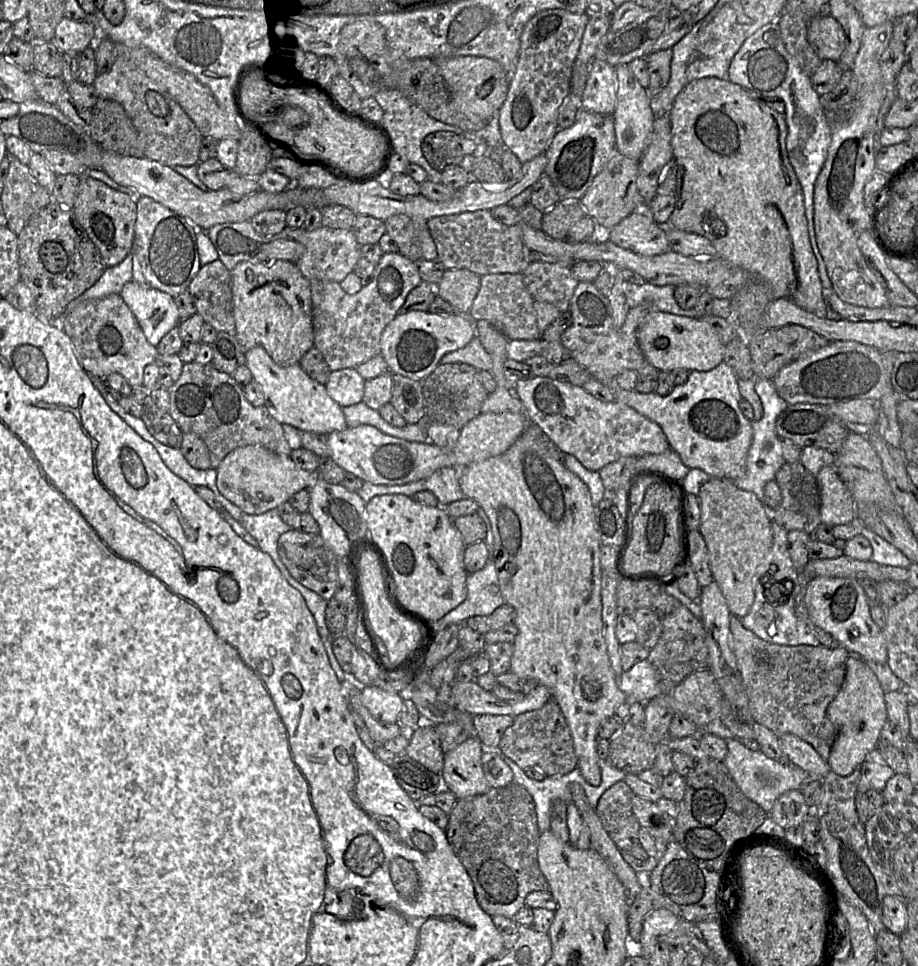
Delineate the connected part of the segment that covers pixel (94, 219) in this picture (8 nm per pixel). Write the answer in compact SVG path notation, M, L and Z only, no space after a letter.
M82 176L72 207L77 222L98 248L103 263L112 267L131 253L137 219L137 198L109 187L104 182Z

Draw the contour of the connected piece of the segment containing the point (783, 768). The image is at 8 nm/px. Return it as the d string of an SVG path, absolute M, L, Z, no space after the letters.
M735 737L724 738L727 744L727 755L723 760L732 779L740 791L758 804L767 814L771 811L776 799L789 790L800 790L809 779L807 772L795 764L782 764L767 757L760 749L744 746Z

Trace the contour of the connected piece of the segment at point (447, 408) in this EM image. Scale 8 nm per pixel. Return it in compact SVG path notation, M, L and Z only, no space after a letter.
M466 363L439 364L422 380L427 425L437 423L459 429L481 413L481 407L489 393L480 379L480 370Z

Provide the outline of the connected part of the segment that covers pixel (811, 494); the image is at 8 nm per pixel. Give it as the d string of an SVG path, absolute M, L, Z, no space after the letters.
M786 462L775 478L782 502L775 521L787 531L801 530L813 536L821 523L820 490L816 476L800 462Z

